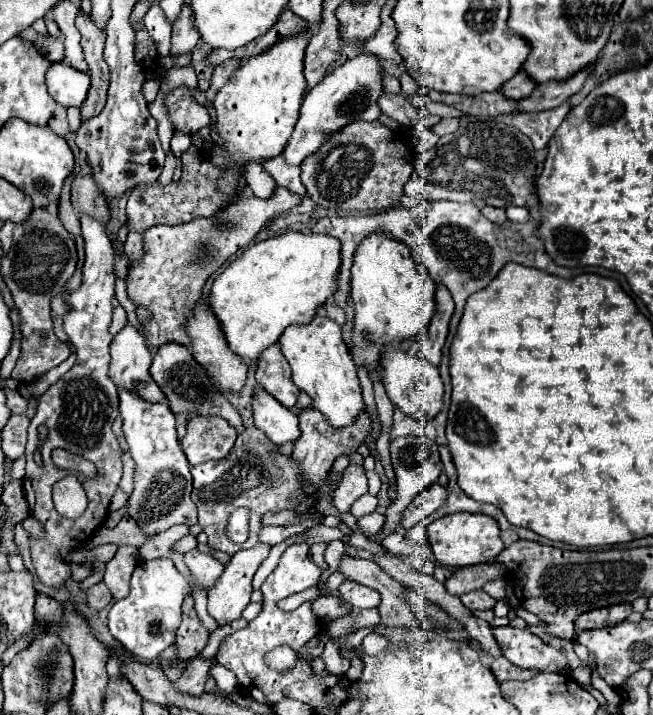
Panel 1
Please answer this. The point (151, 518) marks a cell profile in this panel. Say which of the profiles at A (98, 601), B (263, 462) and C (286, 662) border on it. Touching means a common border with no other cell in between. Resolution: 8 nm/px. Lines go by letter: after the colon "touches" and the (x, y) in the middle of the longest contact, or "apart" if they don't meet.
A: apart
B: touches (190, 494)
C: apart

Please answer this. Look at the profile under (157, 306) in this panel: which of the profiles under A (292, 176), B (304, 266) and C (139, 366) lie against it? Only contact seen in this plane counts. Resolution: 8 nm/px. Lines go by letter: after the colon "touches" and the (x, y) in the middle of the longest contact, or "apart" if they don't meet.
A: touches (290, 191)
B: touches (225, 265)
C: touches (145, 341)

